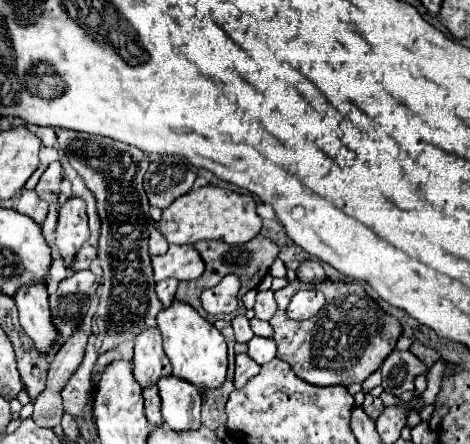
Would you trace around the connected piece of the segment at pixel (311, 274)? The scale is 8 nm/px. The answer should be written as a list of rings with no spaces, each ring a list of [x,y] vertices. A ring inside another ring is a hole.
[[[306,260],[300,264],[300,268],[296,270],[298,274],[298,280],[300,282],[306,282],[306,284],[318,284],[322,280],[326,280],[326,274],[324,274],[324,268],[318,260]]]

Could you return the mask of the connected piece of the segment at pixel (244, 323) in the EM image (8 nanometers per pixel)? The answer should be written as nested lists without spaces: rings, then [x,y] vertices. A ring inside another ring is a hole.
[[[236,316],[232,320],[232,328],[234,328],[234,334],[236,334],[238,342],[248,342],[254,336],[254,332],[252,332],[250,322],[248,322],[246,316]]]

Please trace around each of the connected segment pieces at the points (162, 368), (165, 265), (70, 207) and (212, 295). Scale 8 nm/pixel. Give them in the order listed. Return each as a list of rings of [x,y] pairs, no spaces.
[[[146,328],[136,336],[134,346],[134,378],[146,388],[156,384],[158,378],[172,374],[172,366],[162,348],[162,336],[158,328]]]
[[[170,244],[168,252],[152,258],[154,280],[178,278],[178,280],[196,280],[204,272],[204,260],[194,244]]]
[[[70,196],[64,206],[58,210],[58,226],[56,226],[56,246],[66,262],[72,264],[74,254],[88,240],[88,214],[86,202],[78,196]]]
[[[226,274],[216,286],[202,292],[202,306],[208,314],[228,314],[238,308],[240,278],[236,274]]]

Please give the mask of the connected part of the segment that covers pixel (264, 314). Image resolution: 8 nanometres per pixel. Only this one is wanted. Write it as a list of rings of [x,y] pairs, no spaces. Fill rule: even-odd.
[[[266,290],[266,292],[258,294],[254,312],[256,312],[256,318],[260,318],[260,320],[270,320],[278,312],[278,304],[274,300],[274,290]]]

